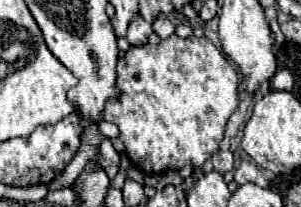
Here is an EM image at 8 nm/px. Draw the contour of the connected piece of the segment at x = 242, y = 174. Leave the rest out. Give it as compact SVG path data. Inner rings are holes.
M242 160L242 162L240 162L240 166L236 168L236 176L234 176L234 180L236 180L236 184L254 182L254 184L258 184L258 186L262 186L262 188L268 186L268 180L264 178L262 170L260 170L256 164L248 162L248 160Z

